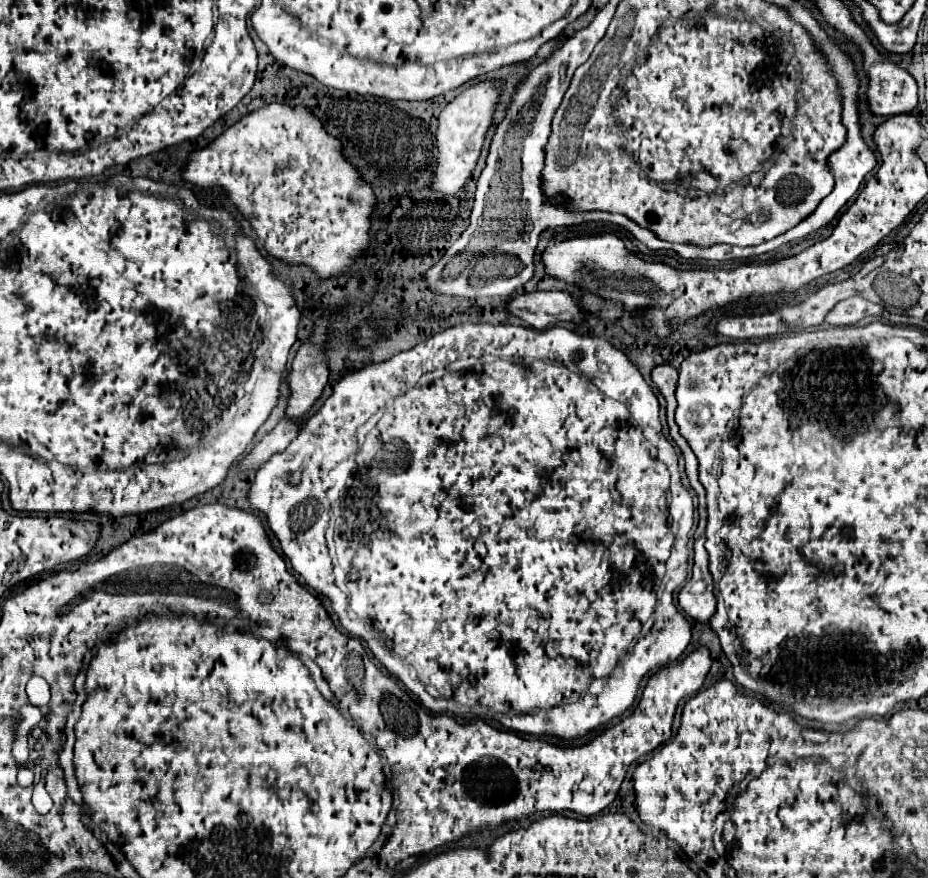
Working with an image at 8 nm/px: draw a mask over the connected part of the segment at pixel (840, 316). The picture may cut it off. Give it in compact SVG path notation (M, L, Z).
M848 297L844 301L840 301L828 315L826 315L826 323L828 325L854 325L862 319L874 317L876 315L884 315L884 309L880 305L874 307L872 301L866 301L864 297Z

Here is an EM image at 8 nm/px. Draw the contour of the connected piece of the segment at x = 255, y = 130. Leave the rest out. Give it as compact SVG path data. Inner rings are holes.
M270 103L268 107L244 115L212 143L190 151L186 167L182 169L182 181L198 189L224 189L230 203L250 221L272 257L288 267L306 265L316 271L320 279L340 275L362 257L370 241L372 213L378 205L372 185L366 183L360 169L346 159L342 141L326 135L322 121L308 107L288 107L286 103Z

